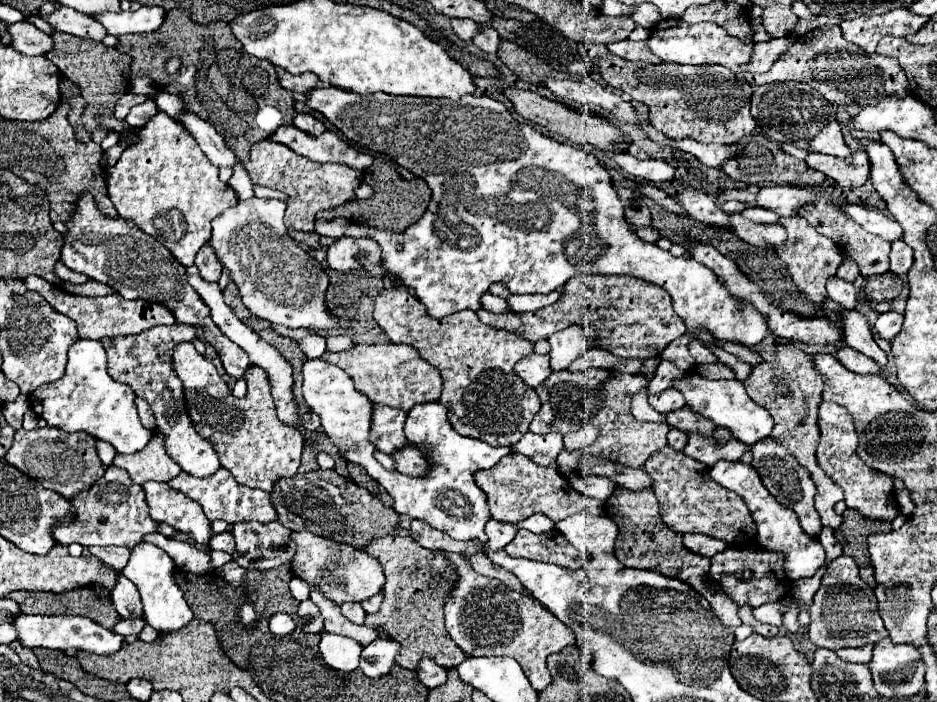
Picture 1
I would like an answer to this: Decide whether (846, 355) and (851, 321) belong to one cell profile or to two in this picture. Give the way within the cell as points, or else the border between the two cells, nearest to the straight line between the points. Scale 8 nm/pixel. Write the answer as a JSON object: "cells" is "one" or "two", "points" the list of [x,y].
{"cells":"two","points":[[844,346],[849,346],[855,351],[869,356],[883,369]]}

